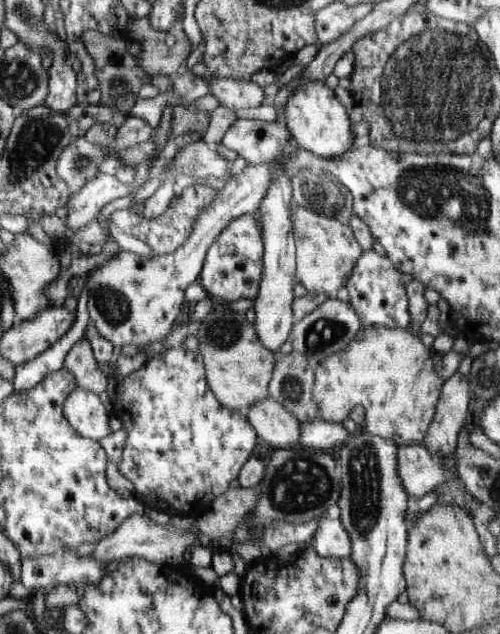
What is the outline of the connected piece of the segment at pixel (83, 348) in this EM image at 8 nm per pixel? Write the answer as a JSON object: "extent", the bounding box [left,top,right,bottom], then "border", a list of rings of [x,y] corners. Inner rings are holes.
{"extent":[63,335,108,397],"border":[[[87,335],[67,352],[63,367],[74,375],[77,387],[97,392],[100,397],[101,393],[107,393],[108,378],[99,368]]]}

